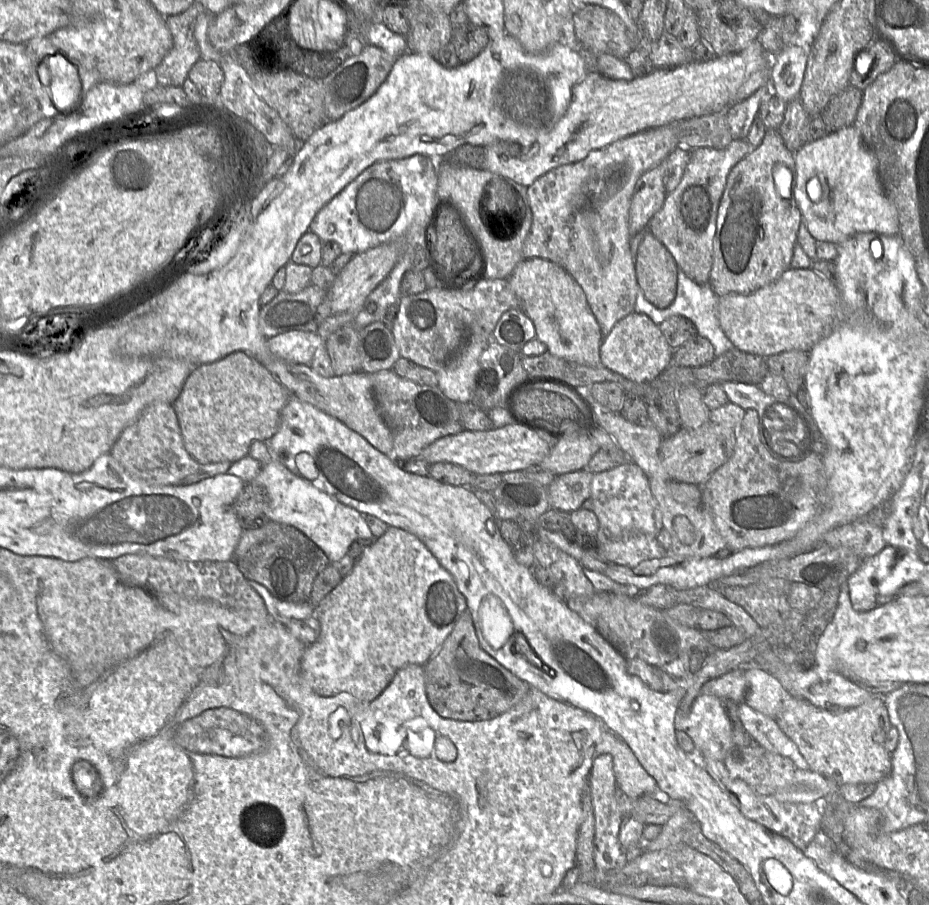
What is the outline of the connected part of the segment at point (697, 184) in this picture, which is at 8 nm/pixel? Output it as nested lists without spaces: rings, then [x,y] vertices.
[[[744,139],[733,140],[723,149],[691,150],[680,183],[667,194],[662,207],[648,224],[648,230],[667,248],[678,268],[698,284],[709,284],[718,208],[728,175],[752,149]]]

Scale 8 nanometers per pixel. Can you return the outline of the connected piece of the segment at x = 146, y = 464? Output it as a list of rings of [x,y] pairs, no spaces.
[[[158,402],[145,408],[140,416],[119,435],[110,450],[111,455],[131,475],[157,486],[181,486],[197,483],[218,474],[226,474],[231,462],[200,463],[185,449],[181,428],[173,405]]]

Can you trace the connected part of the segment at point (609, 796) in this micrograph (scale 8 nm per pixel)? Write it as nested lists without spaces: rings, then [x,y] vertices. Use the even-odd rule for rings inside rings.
[[[601,754],[594,760],[589,775],[589,787],[595,820],[593,841],[595,867],[598,871],[620,870],[628,862],[625,851],[619,841],[623,816],[616,799],[616,780],[613,771],[613,758],[610,754]]]

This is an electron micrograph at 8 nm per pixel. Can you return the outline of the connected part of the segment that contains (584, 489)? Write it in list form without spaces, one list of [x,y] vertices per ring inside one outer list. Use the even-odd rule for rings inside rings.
[[[582,469],[556,476],[547,486],[550,508],[563,512],[579,509],[590,498],[594,474]]]

